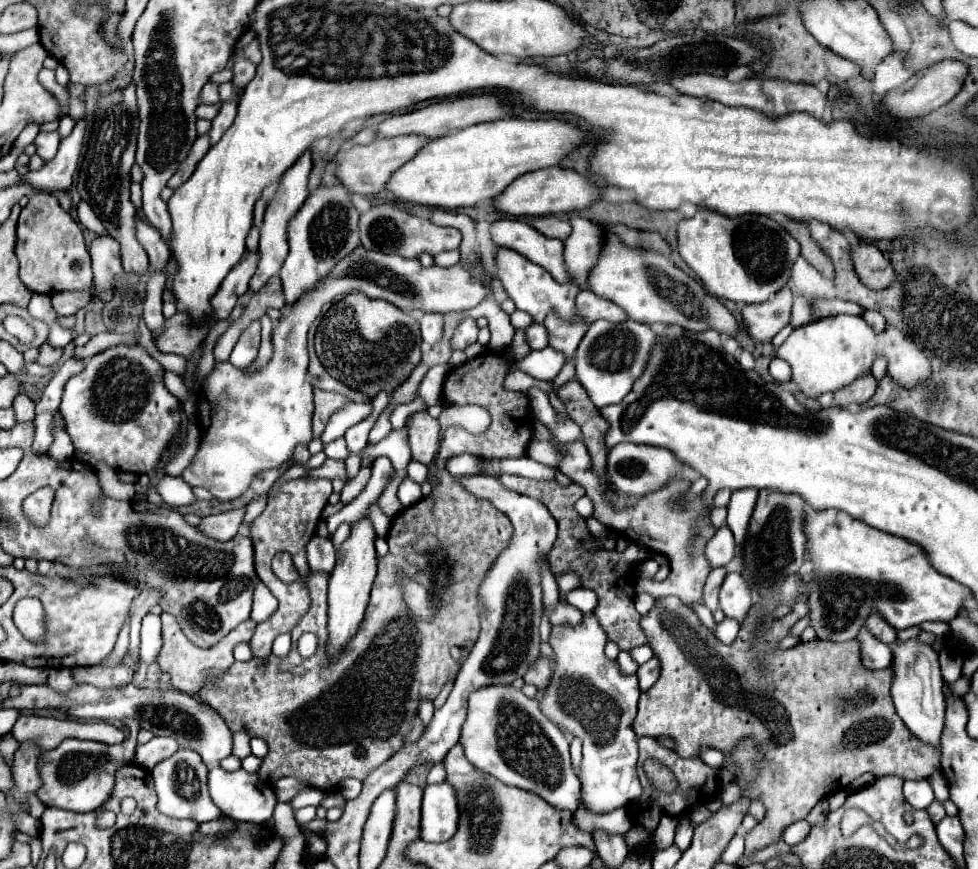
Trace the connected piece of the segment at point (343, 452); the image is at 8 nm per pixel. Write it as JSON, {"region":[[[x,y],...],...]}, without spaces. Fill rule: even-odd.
{"region":[[[344,437],[332,441],[330,445],[324,447],[324,453],[328,455],[328,459],[346,459],[348,457],[348,449],[346,449],[346,441]]]}

